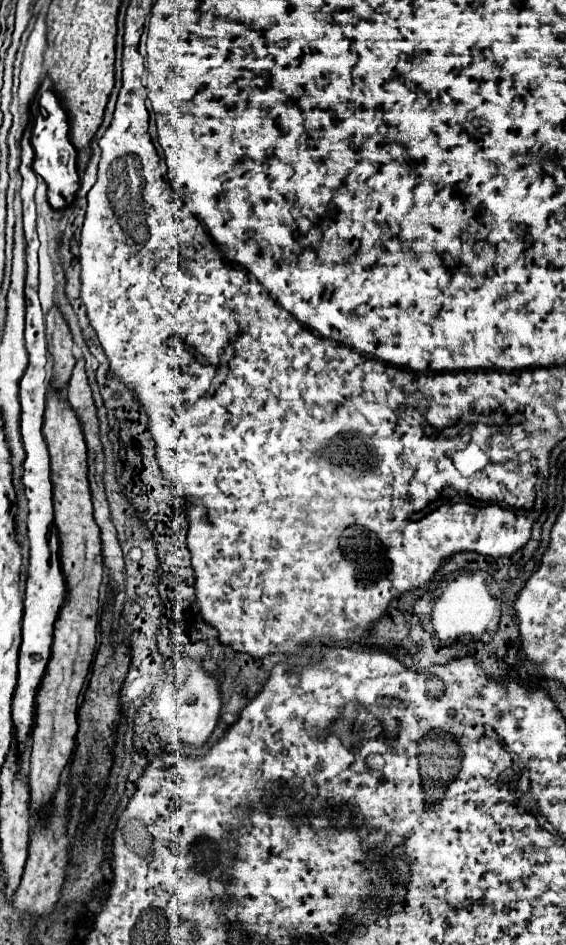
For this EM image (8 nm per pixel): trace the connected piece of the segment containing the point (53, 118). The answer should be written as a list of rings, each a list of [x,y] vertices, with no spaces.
[[[54,90],[42,92],[38,100],[38,110],[34,116],[32,128],[32,148],[34,148],[34,172],[44,178],[48,184],[48,200],[52,208],[64,208],[74,200],[78,190],[78,172],[76,172],[76,148],[70,142],[70,124],[62,100]]]

